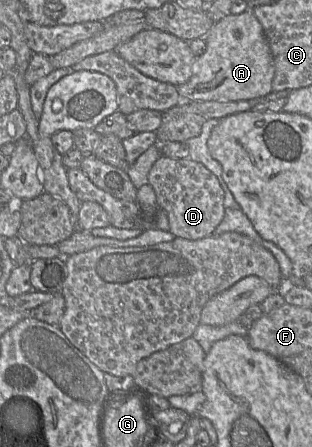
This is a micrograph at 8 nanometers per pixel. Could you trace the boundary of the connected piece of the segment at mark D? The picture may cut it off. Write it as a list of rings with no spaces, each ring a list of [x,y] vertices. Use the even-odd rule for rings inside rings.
[[[162,155],[152,166],[148,182],[156,193],[159,209],[168,215],[169,231],[176,238],[198,240],[213,235],[224,217],[224,191],[218,178],[202,163]]]

